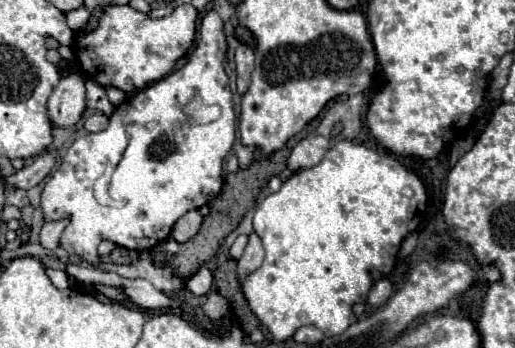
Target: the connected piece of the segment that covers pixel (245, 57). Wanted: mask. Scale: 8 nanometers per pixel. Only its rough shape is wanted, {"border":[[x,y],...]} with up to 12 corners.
{"border":[[241,44],[235,52],[237,92],[243,96],[251,82],[253,50]]}

